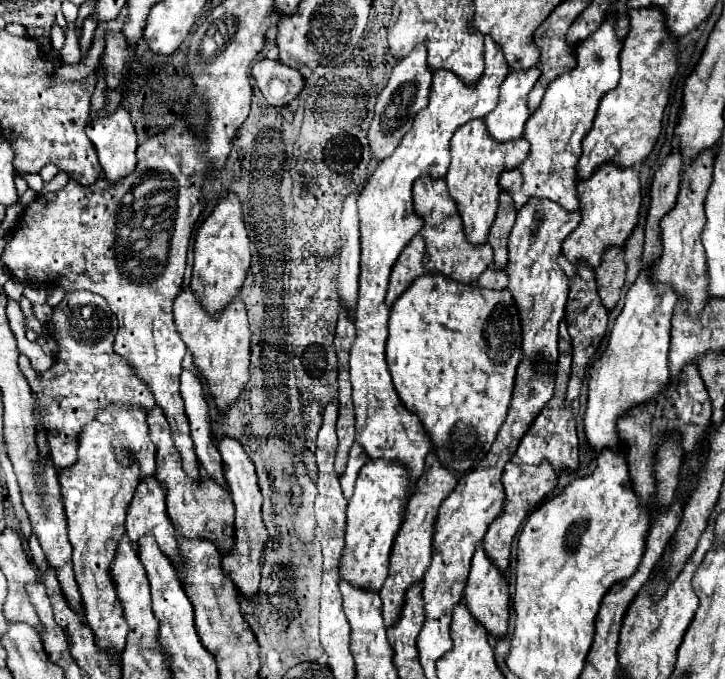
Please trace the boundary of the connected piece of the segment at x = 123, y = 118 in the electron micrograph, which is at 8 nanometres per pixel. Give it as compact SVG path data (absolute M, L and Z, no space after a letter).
M95 70L97 74L97 88L95 88L95 94L93 94L93 108L91 108L91 122L87 124L87 136L89 140L95 144L95 150L97 150L97 156L99 156L99 162L101 162L101 168L103 168L103 174L109 182L117 182L121 180L123 176L131 174L135 170L135 150L137 150L137 136L135 136L135 128L133 128L133 122L131 122L131 116L129 112L119 106L115 112L111 112L109 116L99 116L99 112L105 108L105 94L107 94L107 84L103 82L103 70Z

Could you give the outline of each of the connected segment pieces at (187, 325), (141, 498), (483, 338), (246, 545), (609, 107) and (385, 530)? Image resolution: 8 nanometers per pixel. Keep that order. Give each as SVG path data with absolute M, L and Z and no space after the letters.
M183 290L173 306L175 326L187 344L187 350L193 354L193 364L197 372L205 378L211 396L215 398L217 410L227 412L239 398L243 386L249 380L249 324L247 310L239 296L231 306L225 308L221 318L211 318L197 302L191 290Z
M155 478L141 480L127 512L127 538L139 548L139 538L151 534L159 550L175 562L175 528L165 510L165 490Z
M443 274L419 276L391 308L387 354L395 390L403 406L419 416L441 464L457 474L471 472L491 450L491 444L505 422L515 370L523 356L521 320L511 292L463 286Z
M221 438L219 440L219 452L223 458L223 468L225 468L225 480L233 496L235 504L235 544L231 554L223 558L223 570L225 574L235 582L237 590L241 592L243 598L253 600L259 594L259 580L261 580L261 566L265 562L265 544L269 540L269 532L263 524L261 518L261 490L257 486L257 474L255 466L245 454L241 442L235 438Z
M657 8L629 10L629 34L623 42L623 66L619 86L599 102L593 128L583 140L583 156L577 164L577 180L587 180L601 164L633 168L653 150L661 132L663 110L669 100L671 80L677 72L677 40L665 28L665 16Z
M371 460L357 476L353 498L347 508L345 548L339 562L339 574L355 588L379 592L389 570L389 554L395 534L403 522L403 508L409 494L407 470L399 462Z

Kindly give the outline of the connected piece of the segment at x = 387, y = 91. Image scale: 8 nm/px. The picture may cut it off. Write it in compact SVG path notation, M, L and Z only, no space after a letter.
M423 44L415 46L413 52L399 60L397 66L393 68L393 74L387 82L387 86L383 88L383 92L377 96L377 104L375 104L375 116L371 120L369 126L369 150L371 150L371 158L375 162L381 162L383 158L389 158L393 154L393 150L399 146L399 142L403 140L403 136L411 130L415 114L423 108L427 108L429 102L429 88L431 88L431 72L427 68L427 48Z

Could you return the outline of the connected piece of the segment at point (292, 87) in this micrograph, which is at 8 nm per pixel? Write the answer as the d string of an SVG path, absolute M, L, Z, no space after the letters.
M263 58L253 64L251 74L265 100L275 108L287 106L293 98L297 98L305 84L297 68L289 68L279 60Z

